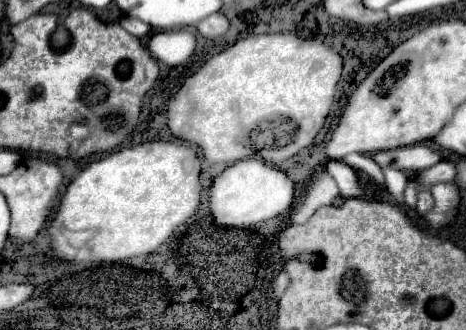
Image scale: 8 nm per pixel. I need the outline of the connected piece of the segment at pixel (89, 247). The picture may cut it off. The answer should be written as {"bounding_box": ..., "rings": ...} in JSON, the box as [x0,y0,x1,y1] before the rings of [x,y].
{"bounding_box":[50,141,202,263],"rings":[[[150,141],[92,161],[66,187],[50,225],[58,259],[82,263],[118,263],[152,253],[202,203],[202,161],[194,147],[180,141]]]}

